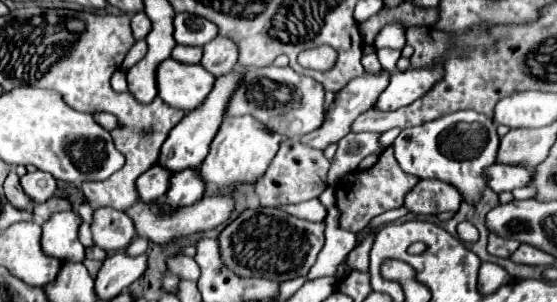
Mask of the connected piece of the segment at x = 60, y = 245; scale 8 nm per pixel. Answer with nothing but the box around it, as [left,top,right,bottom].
[42,211,84,261]

